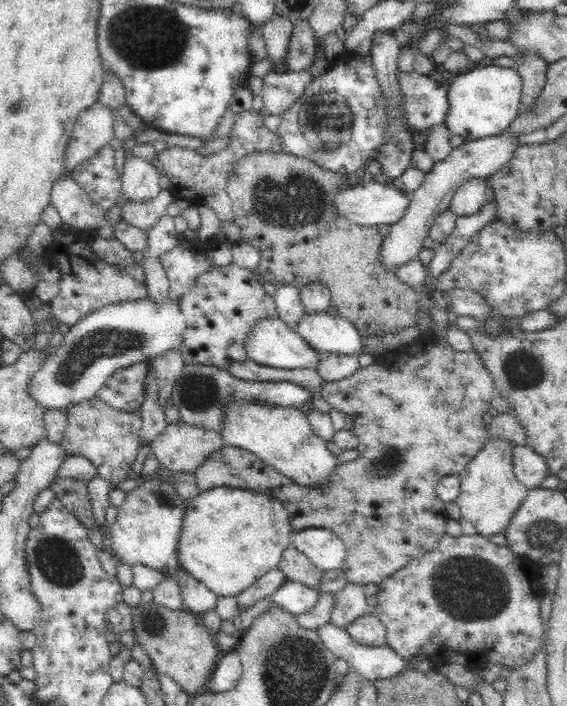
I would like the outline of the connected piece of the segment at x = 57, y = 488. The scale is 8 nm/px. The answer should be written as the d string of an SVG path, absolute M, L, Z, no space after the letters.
M57 477L49 487L88 530L97 526L86 480Z

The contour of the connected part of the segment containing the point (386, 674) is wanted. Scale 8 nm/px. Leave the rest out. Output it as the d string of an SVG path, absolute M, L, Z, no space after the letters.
M326 620L326 626L318 628L316 633L320 635L322 643L324 643L324 646L326 646L328 650L331 650L337 656L337 658L343 658L346 660L349 668L353 668L353 670L355 670L360 676L363 676L365 680L367 679L368 681L375 681L376 679L390 678L392 676L396 676L396 674L398 674L400 671L404 671L408 668L408 660L396 653L396 651L394 651L390 645L383 644L382 646L364 646L362 644L358 644L356 641L354 641L354 639L352 639L352 637L350 637L346 629L336 628L336 625L334 625L331 621L330 624L327 624Z

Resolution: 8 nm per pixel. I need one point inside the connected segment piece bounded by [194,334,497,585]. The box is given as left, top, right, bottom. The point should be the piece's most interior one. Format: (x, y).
(417, 416)

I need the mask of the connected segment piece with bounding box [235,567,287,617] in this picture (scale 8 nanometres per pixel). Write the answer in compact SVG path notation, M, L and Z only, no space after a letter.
M273 568L256 579L256 582L235 596L238 603L238 613L236 616L240 617L240 612L243 607L249 607L256 602L262 602L266 598L270 598L271 594L280 588L286 582L284 573L278 569Z

